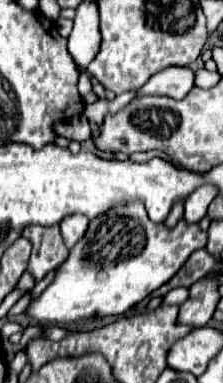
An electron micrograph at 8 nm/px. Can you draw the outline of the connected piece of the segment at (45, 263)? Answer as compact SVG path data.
M29 226L23 230L23 236L33 240L33 252L27 264L27 272L39 282L47 272L55 270L65 262L69 250L65 250L59 226Z

